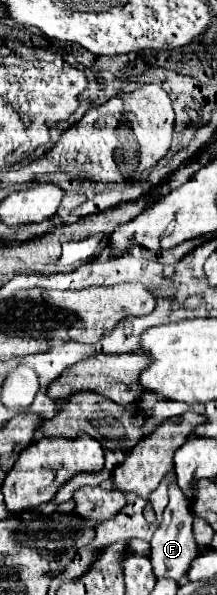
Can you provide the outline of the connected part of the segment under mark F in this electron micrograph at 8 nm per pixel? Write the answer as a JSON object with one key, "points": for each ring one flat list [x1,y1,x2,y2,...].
{"points":[[169,479,169,505,163,513,163,521,159,529,155,531,151,539,151,565,155,577,169,577,169,579,179,579,191,565,191,561,197,557,197,543,191,533,193,525,193,515,189,511,189,499,185,493,179,489,177,479]]}

